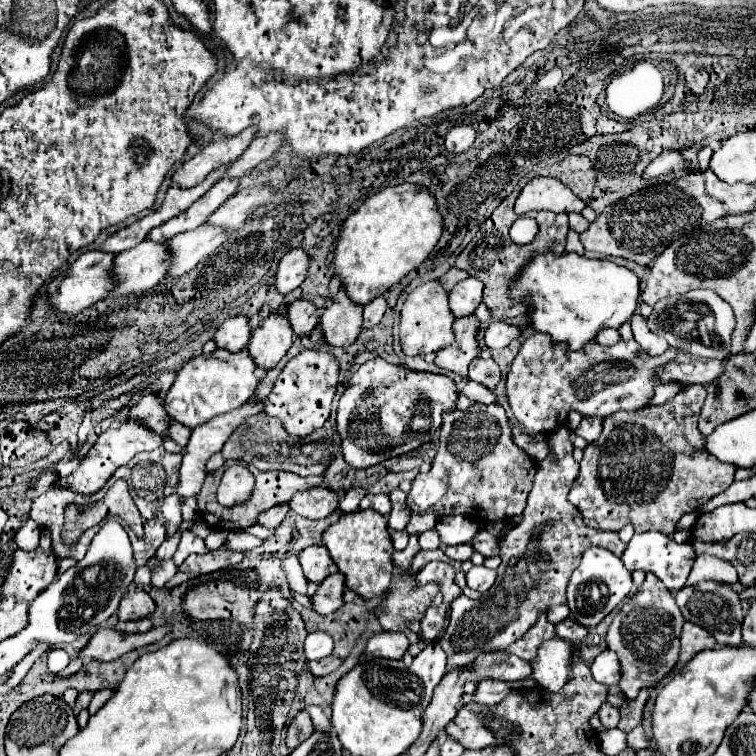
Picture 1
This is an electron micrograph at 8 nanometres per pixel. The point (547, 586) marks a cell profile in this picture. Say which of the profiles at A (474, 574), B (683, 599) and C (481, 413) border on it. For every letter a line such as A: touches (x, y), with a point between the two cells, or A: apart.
A: touches (493, 583)
B: apart
C: touches (530, 488)

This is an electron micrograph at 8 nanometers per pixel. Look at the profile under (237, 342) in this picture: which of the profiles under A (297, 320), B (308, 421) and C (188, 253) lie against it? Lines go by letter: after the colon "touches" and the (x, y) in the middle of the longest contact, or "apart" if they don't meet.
A: apart
B: apart
C: apart

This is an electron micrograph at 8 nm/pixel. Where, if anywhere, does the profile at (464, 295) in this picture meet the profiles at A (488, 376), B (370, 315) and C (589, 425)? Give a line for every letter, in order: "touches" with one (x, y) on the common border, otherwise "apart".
A: apart
B: apart
C: apart

